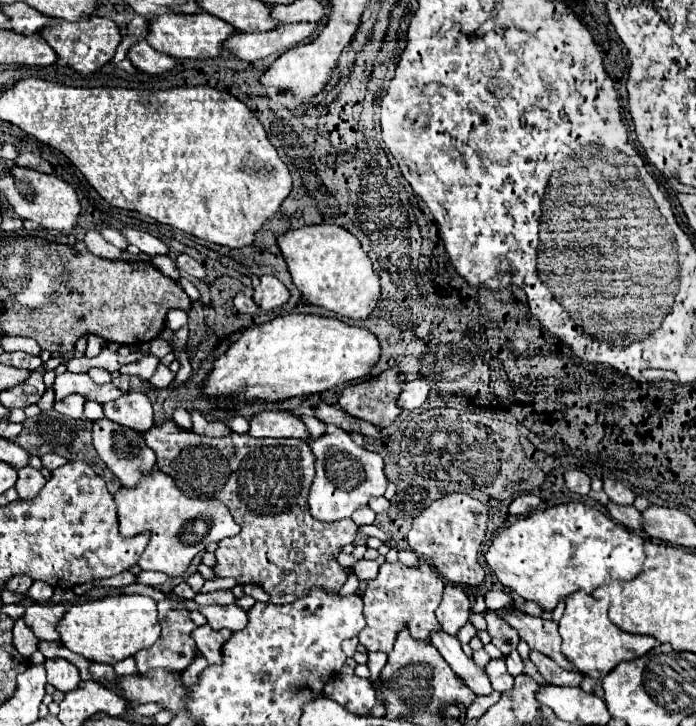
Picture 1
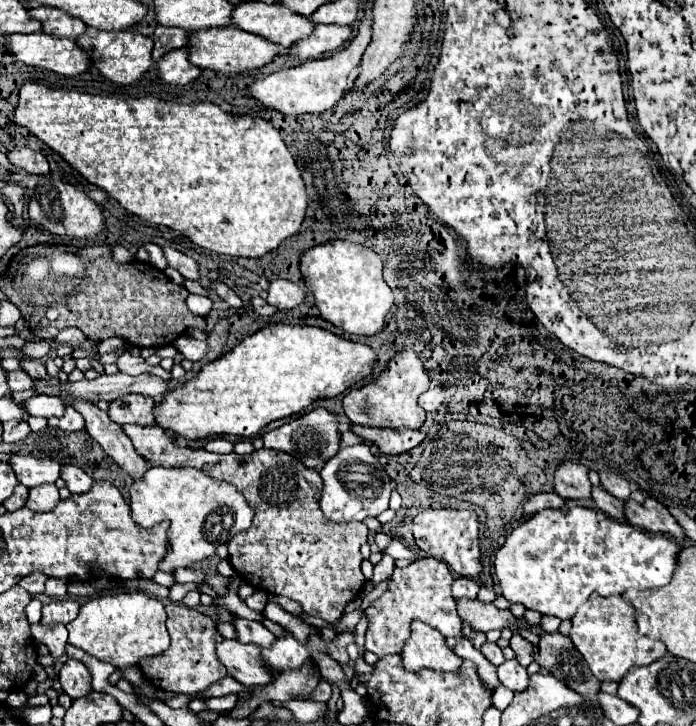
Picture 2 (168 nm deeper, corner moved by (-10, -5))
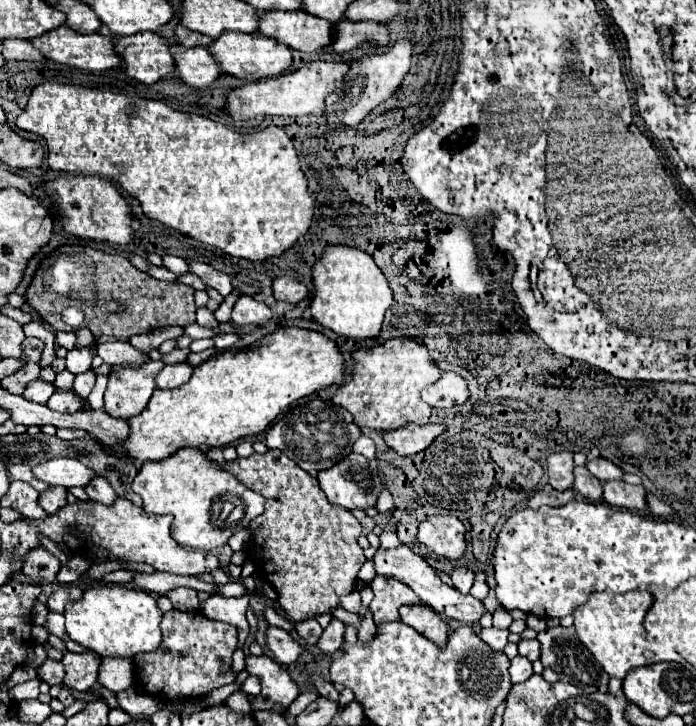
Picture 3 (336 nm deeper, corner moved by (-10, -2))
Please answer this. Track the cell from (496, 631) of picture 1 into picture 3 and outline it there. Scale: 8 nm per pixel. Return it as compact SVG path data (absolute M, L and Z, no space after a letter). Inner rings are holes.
M522 638L518 642L518 652L520 652L520 656L528 658L530 662L534 662L540 656L540 642L536 642L536 640L524 640Z

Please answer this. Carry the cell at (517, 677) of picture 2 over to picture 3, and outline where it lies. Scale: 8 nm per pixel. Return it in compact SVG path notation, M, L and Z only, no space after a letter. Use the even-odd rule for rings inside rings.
M516 656L516 658L510 660L508 672L510 672L512 684L522 684L522 682L526 682L534 674L530 660L528 658L522 658L522 656Z

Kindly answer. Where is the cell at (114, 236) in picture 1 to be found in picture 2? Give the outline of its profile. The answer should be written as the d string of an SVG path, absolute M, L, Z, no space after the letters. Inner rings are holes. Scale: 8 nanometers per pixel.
M148 243L148 253L150 253L150 263L154 265L154 267L158 267L160 271L164 271L166 267L168 267L168 263L166 263L166 257L164 257L164 251L158 247L158 245L154 245L154 243Z

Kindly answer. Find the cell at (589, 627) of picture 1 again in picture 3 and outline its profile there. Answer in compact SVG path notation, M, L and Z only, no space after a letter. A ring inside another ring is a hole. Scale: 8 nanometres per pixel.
M646 590L614 594L614 592L594 592L588 602L578 606L574 612L574 628L580 642L590 650L590 654L600 662L610 678L624 678L632 668L660 662L662 658L648 650L646 632L642 628L644 614L652 604L652 596Z

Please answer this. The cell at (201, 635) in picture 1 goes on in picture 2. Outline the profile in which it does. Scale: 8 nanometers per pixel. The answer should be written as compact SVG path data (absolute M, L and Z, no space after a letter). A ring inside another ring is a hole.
M224 639L216 647L218 659L228 669L228 675L240 681L242 685L254 689L254 687L266 687L274 681L272 673L264 669L264 661L260 661L260 649L256 645L244 645L238 641Z

